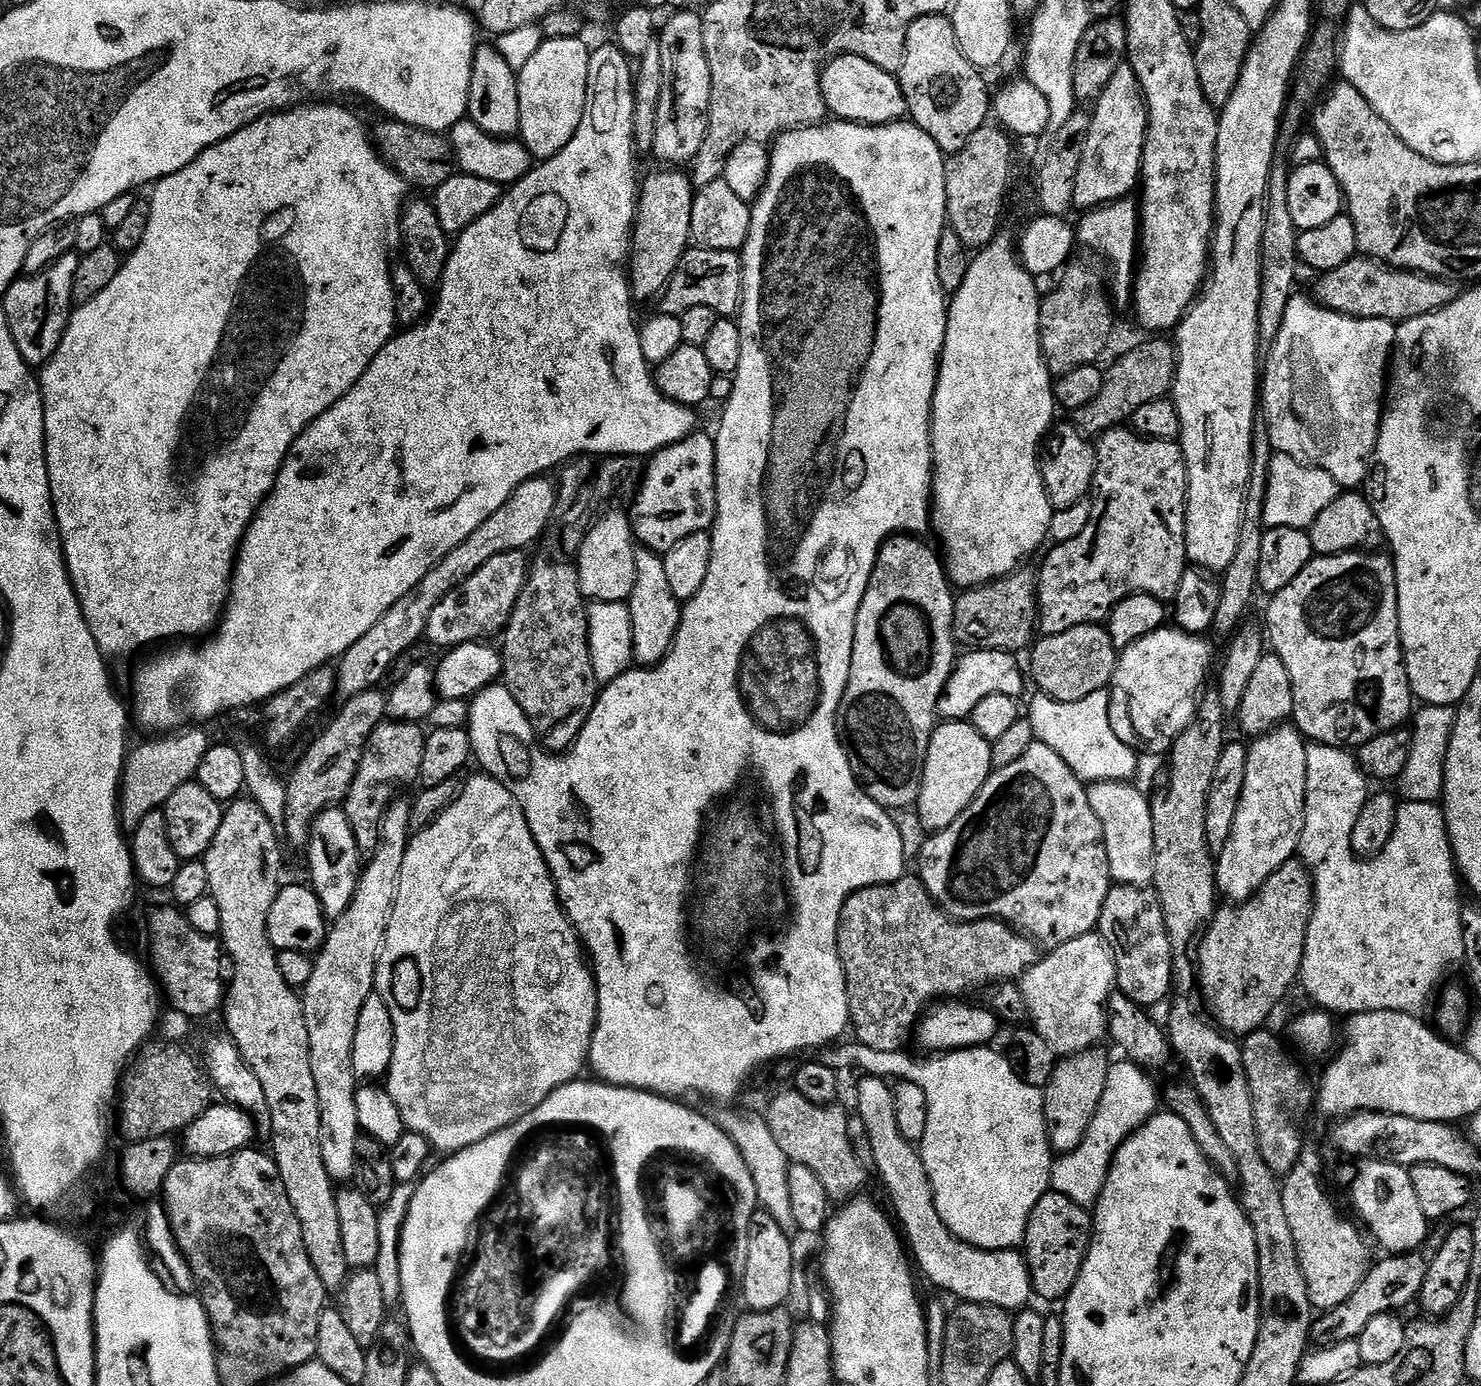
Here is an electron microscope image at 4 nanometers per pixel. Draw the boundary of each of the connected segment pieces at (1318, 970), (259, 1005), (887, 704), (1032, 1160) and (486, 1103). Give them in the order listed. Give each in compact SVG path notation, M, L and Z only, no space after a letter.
M1315 742L1308 744L1306 750L1306 798L1304 799L1304 825L1302 826L1302 834L1300 835L1300 846L1298 849L1299 859L1304 861L1305 866L1308 867L1309 872L1312 874L1312 916L1308 919L1308 933L1306 934L1306 946L1304 947L1304 957L1302 958L1302 966L1300 967L1300 978L1298 981L1299 987L1304 987L1308 991L1308 996L1313 1000L1317 1009L1325 1012L1331 1012L1340 1018L1347 1018L1353 1016L1358 1012L1373 1012L1374 1010L1394 1010L1395 1012L1410 1013L1412 1015L1421 1015L1423 1009L1428 1002L1428 995L1436 988L1436 983L1444 976L1444 971L1448 968L1448 963L1451 960L1459 961L1464 951L1464 923L1460 917L1460 909L1462 907L1462 901L1460 901L1460 888L1462 892L1462 884L1458 879L1458 873L1456 871L1455 857L1452 854L1452 844L1449 842L1448 827L1445 822L1445 814L1443 807L1437 803L1426 803L1426 802L1414 802L1403 801L1398 808L1396 813L1396 822L1394 833L1391 834L1390 842L1374 857L1358 858L1356 853L1352 850L1352 831L1354 830L1354 822L1358 822L1358 814L1362 814L1362 806L1366 806L1370 795L1369 777L1364 775L1364 771L1360 768L1357 757L1352 756L1351 751L1345 750L1343 747L1335 744L1318 744Z
M237 798L227 805L222 826L218 826L218 834L214 834L214 842L210 842L202 859L206 874L210 877L208 895L218 902L218 915L222 917L219 939L230 961L230 972L232 964L233 976L231 972L222 1009L224 1024L228 1027L225 1029L238 1046L246 1066L250 1066L258 1082L262 1082L272 1123L272 1161L278 1166L282 1186L286 1186L286 1198L290 1198L290 1206L294 1206L294 1214L298 1214L298 1226L302 1226L306 1254L310 1254L310 1262L314 1262L318 1278L322 1278L322 1286L329 1293L336 1294L347 1283L350 1269L342 1246L342 1222L338 1222L338 1188L326 1170L326 1162L322 1162L322 1110L318 1106L318 1086L314 1086L314 1070L310 1066L310 1034L306 1031L304 1001L301 993L282 979L276 957L278 950L268 937L270 906L274 906L274 898L278 898L282 887L280 863L284 856L280 853L279 839L277 825L266 818L255 800Z
M896 534L885 540L883 546L880 547L880 553L876 559L876 565L872 571L868 589L862 598L860 609L856 615L856 633L854 634L854 650L852 651L852 661L850 662L850 678L848 679L848 685L844 691L844 697L840 703L840 711L838 713L840 741L844 747L846 758L852 767L852 773L863 785L864 793L870 798L874 798L874 802L878 802L878 806L889 810L897 810L896 808L911 809L915 805L916 799L920 796L920 786L917 781L920 779L920 773L924 766L926 750L930 746L932 732L938 723L937 708L940 696L943 694L944 687L951 677L952 669L956 667L958 659L958 651L956 652L958 641L952 632L954 606L956 605L954 588L949 581L948 573L941 557L937 553L935 556L920 540L923 539L913 538L908 534Z
M859 1042L851 1043L841 1043L835 1049L838 1059L857 1064L872 1078L891 1078L896 1082L916 1084L926 1096L926 1134L919 1140L918 1147L930 1178L934 1206L942 1222L946 1222L959 1240L983 1252L1015 1249L1023 1245L1030 1214L1049 1192L1052 1182L1054 1151L1048 1140L1043 1091L1030 1086L1030 1082L1022 1082L1010 1066L1007 1055L1003 1051L995 1052L992 1046L957 1048L955 1052L924 1058L928 1060L915 1060L904 1050L879 1052Z
M479 775L461 787L460 795L437 820L433 820L427 828L419 829L409 839L408 849L402 858L402 874L398 878L394 910L390 914L386 938L376 963L375 991L386 1002L394 1024L394 1052L386 1073L386 1089L398 1106L405 1129L422 1134L440 1154L460 1152L474 1142L482 1142L482 1138L520 1122L555 1088L577 1079L588 1063L588 1050L596 1029L598 1010L596 977L586 959L577 930L560 904L556 883L538 842L534 842L534 834L526 822L522 806L514 794L506 790L506 786L496 781L496 777Z

